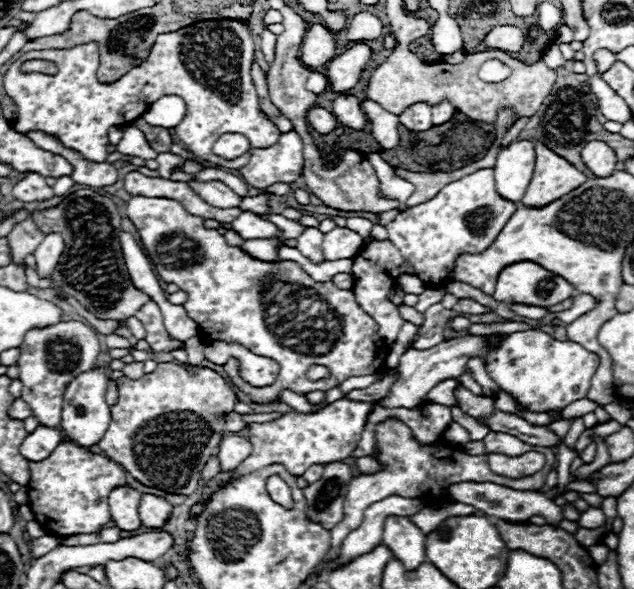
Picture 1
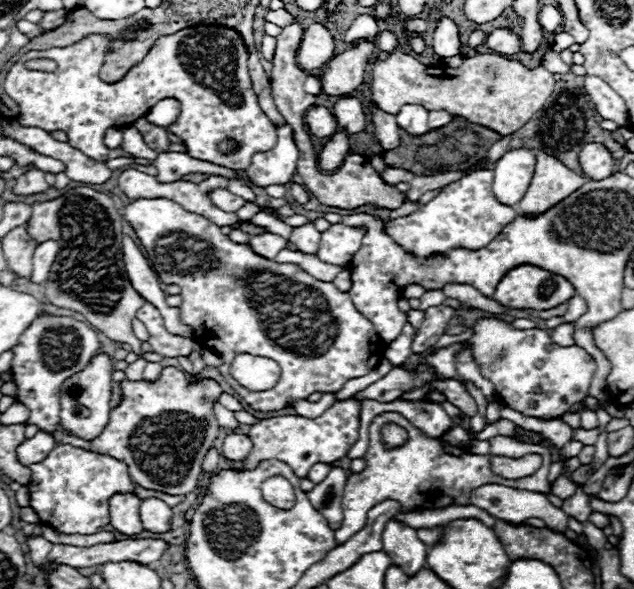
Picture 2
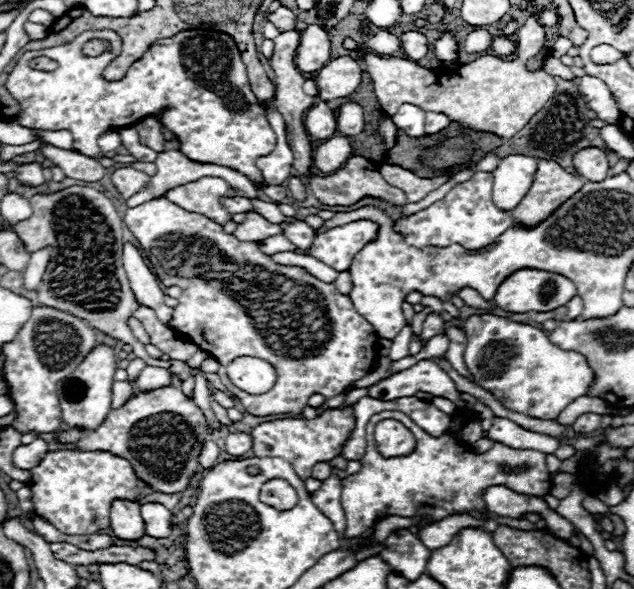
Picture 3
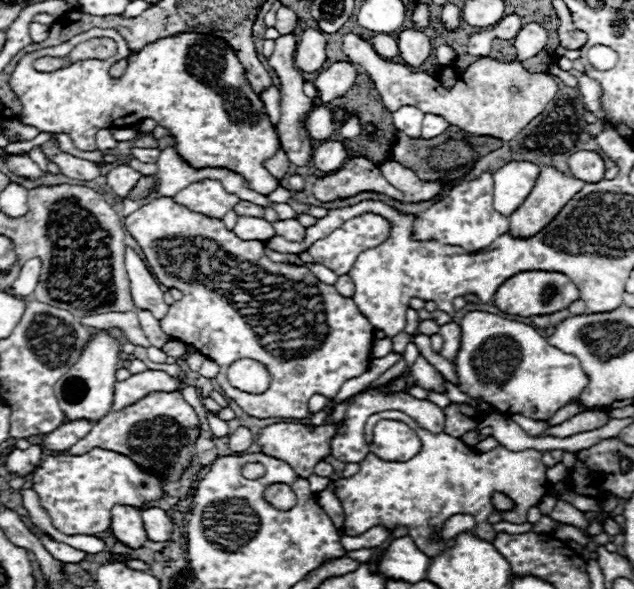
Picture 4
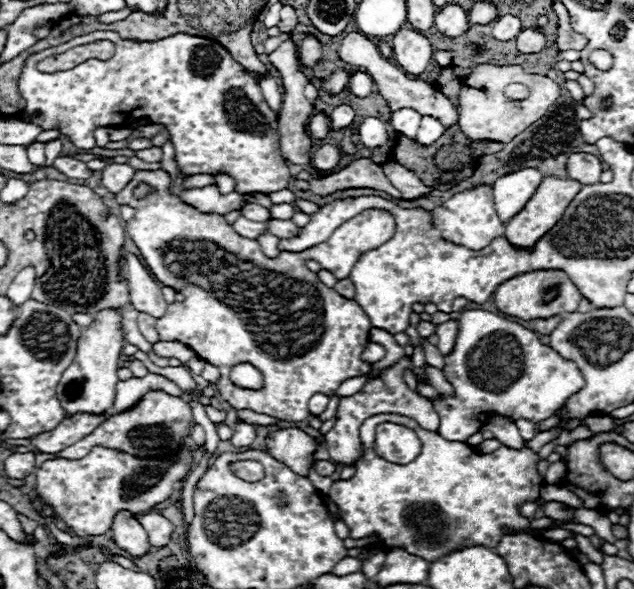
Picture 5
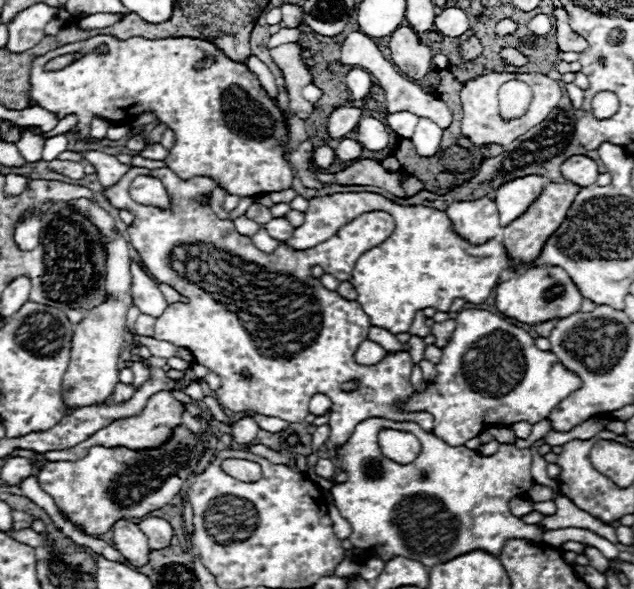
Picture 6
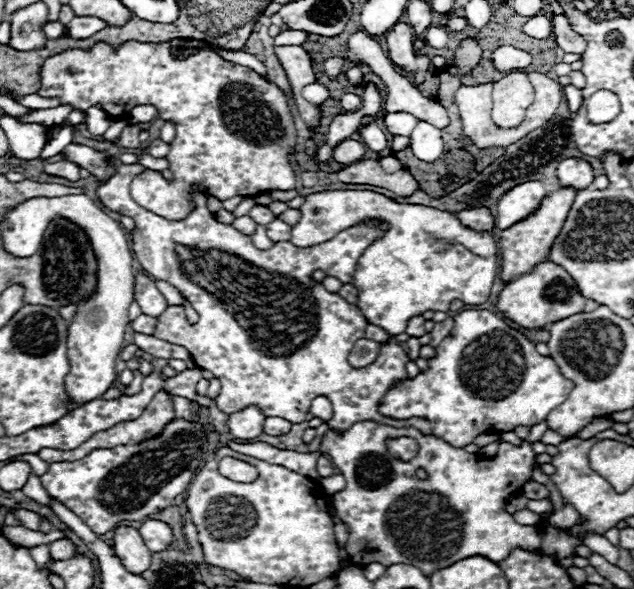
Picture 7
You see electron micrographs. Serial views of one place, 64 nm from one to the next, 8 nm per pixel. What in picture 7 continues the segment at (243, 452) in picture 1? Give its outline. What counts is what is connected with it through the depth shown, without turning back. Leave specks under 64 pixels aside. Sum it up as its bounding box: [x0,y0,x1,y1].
[228,406,266,440]

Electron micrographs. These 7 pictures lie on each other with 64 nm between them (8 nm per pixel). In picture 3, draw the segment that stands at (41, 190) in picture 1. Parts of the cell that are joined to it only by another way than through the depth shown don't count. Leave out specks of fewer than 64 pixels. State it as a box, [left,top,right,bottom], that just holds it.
[16,164,46,186]

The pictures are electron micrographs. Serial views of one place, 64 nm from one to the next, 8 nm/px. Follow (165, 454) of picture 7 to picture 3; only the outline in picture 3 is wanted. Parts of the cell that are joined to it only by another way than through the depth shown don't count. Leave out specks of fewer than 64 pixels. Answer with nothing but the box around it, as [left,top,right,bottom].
[28,450,148,534]

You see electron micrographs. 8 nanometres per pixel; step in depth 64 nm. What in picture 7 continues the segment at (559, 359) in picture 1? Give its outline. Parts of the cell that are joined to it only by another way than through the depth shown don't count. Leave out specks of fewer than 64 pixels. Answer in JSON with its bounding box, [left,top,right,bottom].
[380,310,574,448]

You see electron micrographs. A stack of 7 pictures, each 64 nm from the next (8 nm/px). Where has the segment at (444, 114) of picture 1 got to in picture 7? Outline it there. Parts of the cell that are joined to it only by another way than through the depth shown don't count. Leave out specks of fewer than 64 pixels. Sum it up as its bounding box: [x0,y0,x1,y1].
[410,120,444,162]

